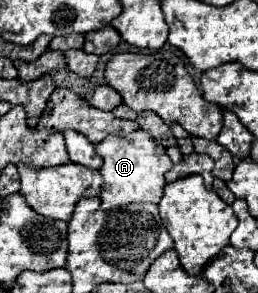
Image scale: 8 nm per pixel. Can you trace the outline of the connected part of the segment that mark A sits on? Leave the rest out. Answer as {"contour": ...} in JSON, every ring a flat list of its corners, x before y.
{"contour":[[136,130,130,136,118,138,118,136,108,136,106,140,102,140,102,144,96,144,96,152,102,156,104,164,102,164,102,210,112,210,112,208,120,208,120,206,128,206,134,202,154,202,158,204,162,200,164,194,164,174,172,168,172,160,166,156,164,148,158,148,158,144,154,144,154,140,150,140,150,136,146,136,146,132]]}

